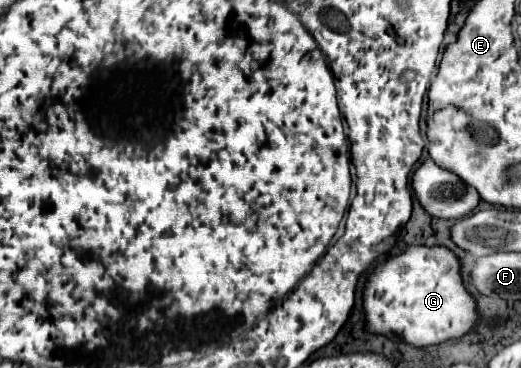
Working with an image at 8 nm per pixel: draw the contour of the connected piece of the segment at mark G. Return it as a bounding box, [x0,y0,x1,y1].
[363,244,479,348]

